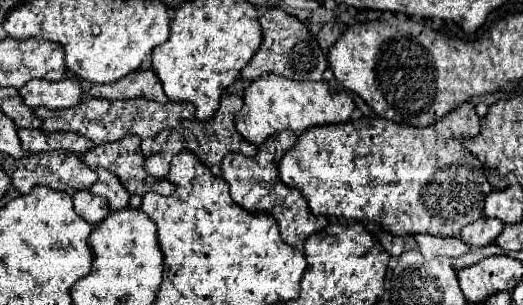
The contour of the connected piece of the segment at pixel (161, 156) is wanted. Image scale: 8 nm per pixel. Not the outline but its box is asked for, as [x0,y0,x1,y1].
[145,94,255,178]

